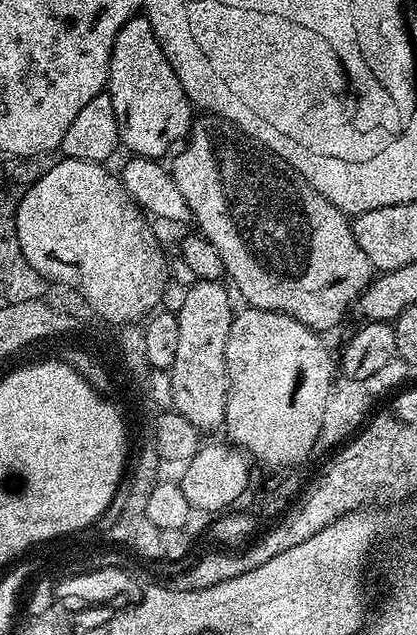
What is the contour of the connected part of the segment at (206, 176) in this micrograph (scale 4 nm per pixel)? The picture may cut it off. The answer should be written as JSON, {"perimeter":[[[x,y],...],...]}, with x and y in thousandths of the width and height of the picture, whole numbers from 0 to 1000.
{"perimeter":[[[477,183],[460,189],[444,227],[408,249],[405,271],[434,307],[444,307],[444,320],[453,320],[465,353],[477,353],[475,365],[530,400],[552,447],[573,454],[600,485],[681,493],[758,521],[818,510],[832,485],[859,476],[894,441],[885,408],[847,376],[835,337],[799,326],[662,241],[643,241],[537,184]]]}

